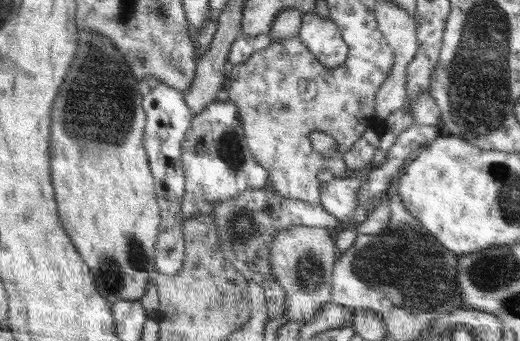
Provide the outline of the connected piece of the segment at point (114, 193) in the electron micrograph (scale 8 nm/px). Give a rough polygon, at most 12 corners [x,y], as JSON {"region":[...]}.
{"region":[[78,29],[55,97],[64,231],[112,305],[155,271],[138,82]]}

